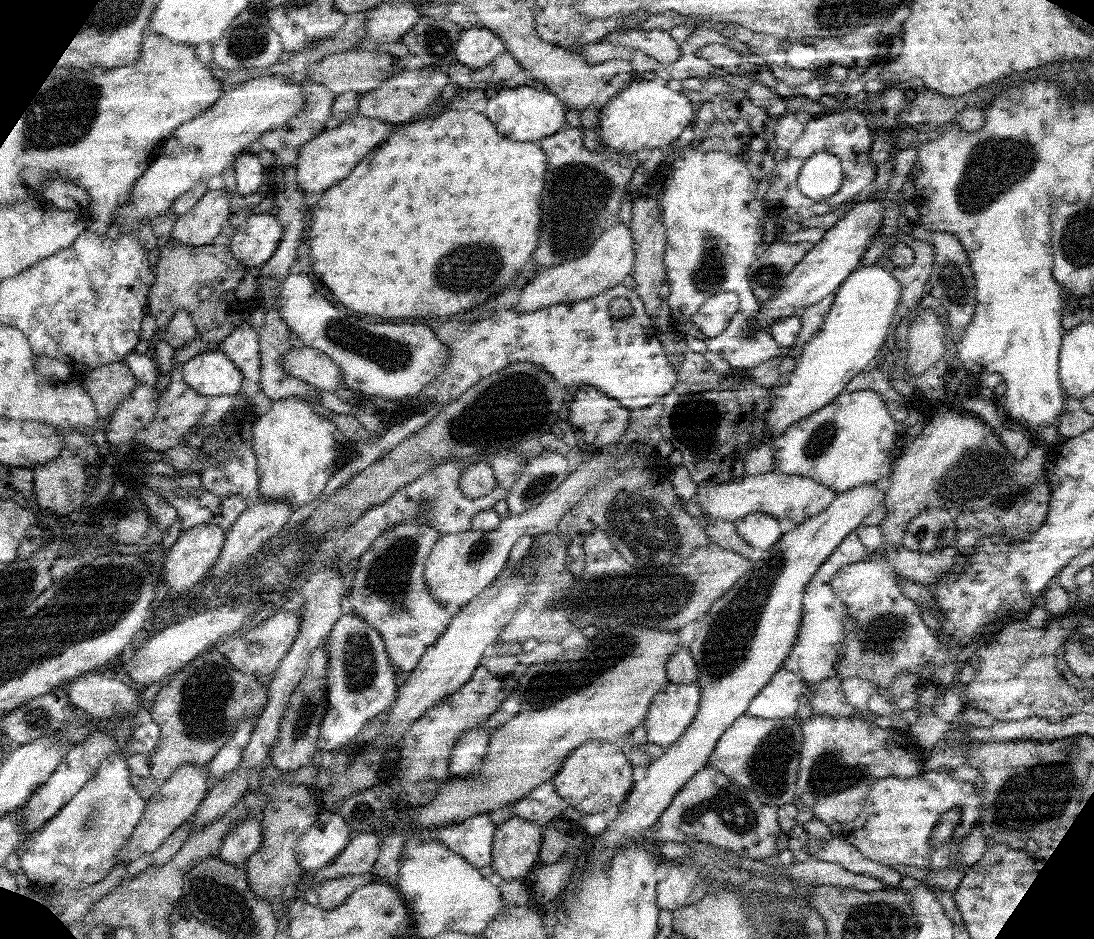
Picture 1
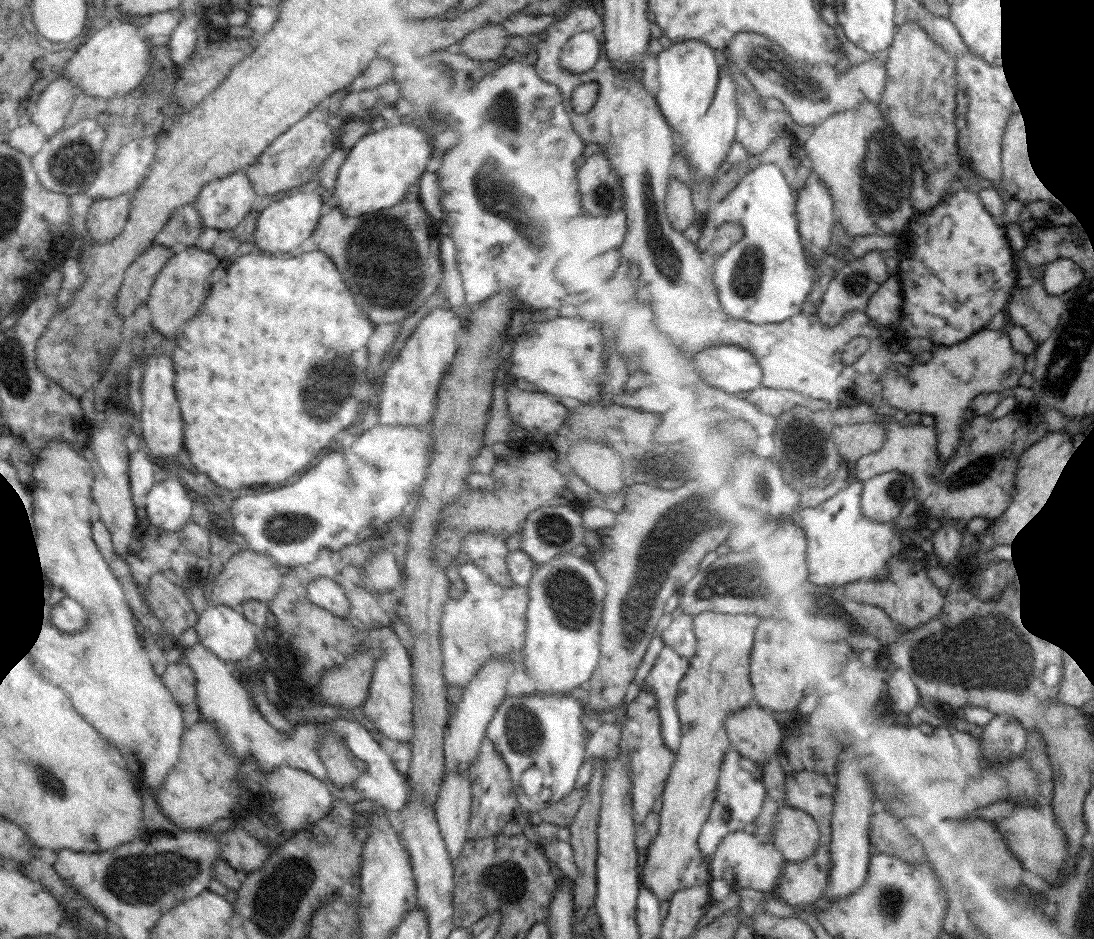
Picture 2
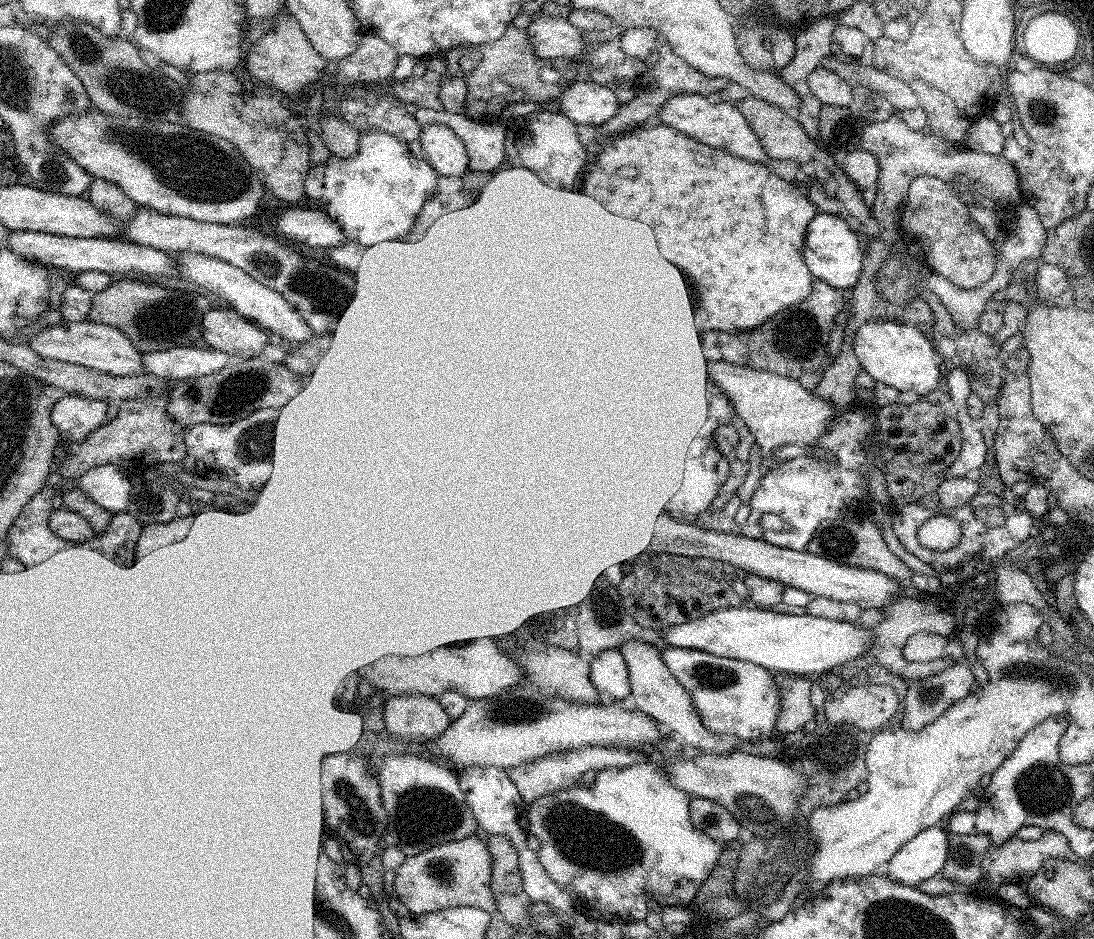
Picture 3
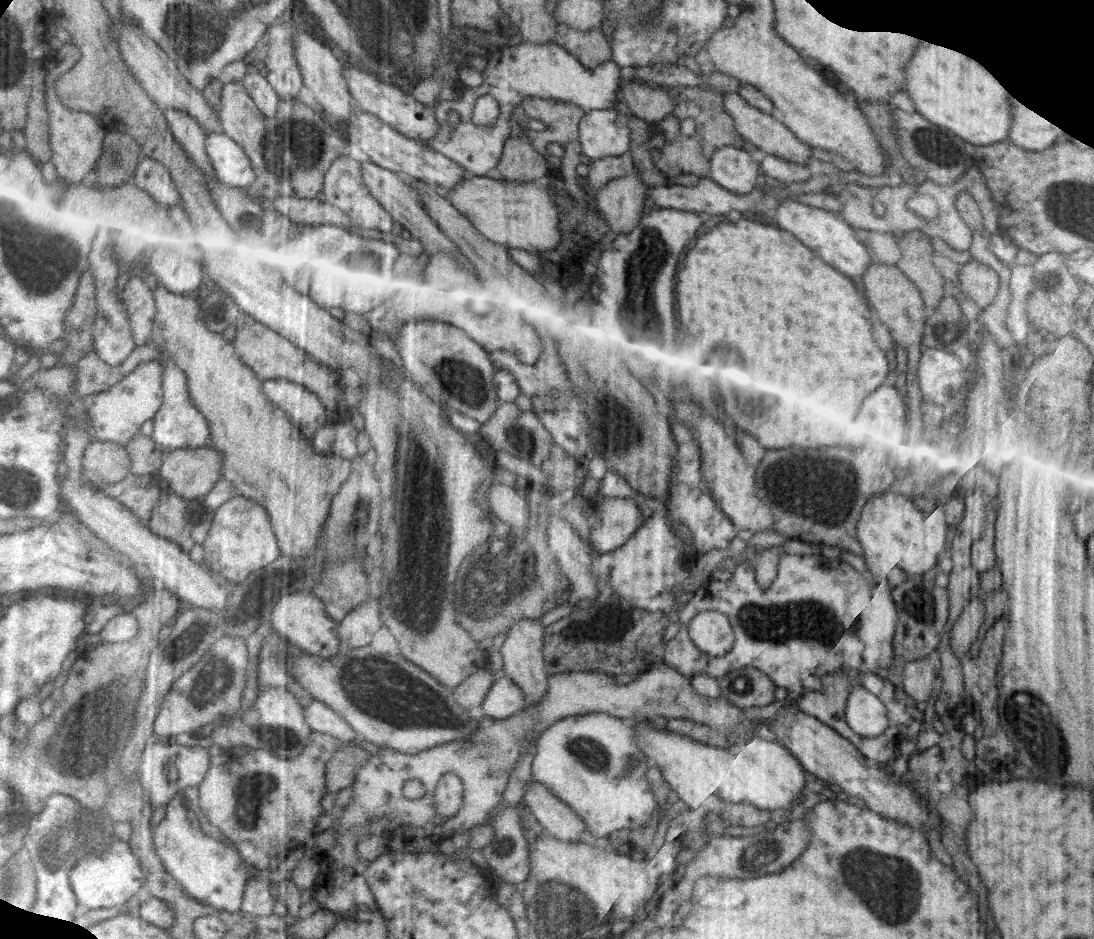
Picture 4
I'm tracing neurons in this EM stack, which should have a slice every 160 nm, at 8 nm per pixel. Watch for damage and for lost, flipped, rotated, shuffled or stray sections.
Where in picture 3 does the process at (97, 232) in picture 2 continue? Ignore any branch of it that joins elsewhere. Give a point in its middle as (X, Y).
(830, 90)

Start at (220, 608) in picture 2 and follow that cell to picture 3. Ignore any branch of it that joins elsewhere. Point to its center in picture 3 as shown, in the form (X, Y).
(448, 154)

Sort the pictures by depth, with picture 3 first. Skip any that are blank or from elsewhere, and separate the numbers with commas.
3, 1, 4, 2

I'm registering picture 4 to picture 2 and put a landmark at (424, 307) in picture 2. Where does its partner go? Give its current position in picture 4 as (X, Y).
(755, 498)

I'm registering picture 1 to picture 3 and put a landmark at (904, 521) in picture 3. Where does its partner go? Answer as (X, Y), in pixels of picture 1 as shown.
(789, 202)

